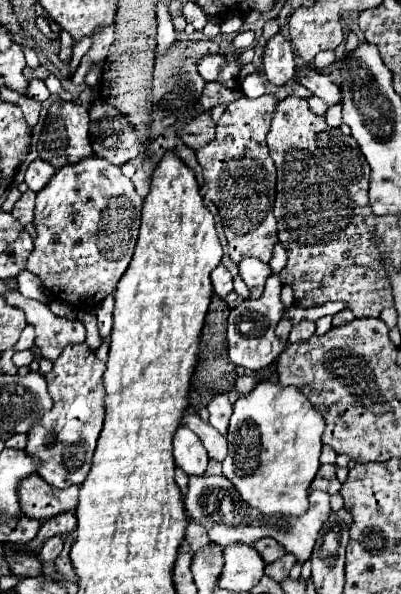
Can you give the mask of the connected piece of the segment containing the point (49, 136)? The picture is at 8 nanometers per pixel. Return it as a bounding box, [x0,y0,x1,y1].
[36,100,92,168]

